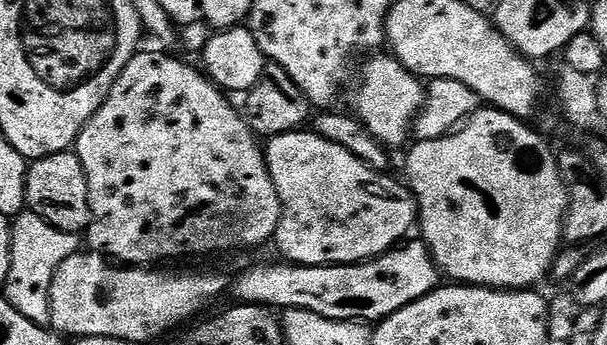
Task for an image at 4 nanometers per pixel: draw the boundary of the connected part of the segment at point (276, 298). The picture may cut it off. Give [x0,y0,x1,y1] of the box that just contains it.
[229,237,441,325]

